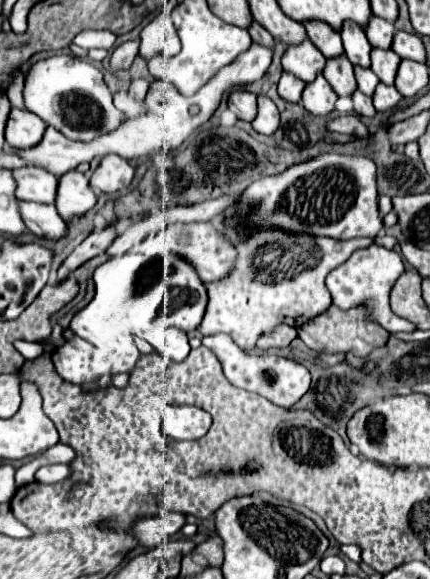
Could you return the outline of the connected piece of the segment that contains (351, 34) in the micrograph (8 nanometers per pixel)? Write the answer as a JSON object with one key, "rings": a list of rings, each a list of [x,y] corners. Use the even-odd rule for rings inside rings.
{"rings":[[[344,21],[342,25],[342,45],[344,45],[344,53],[346,57],[354,63],[354,65],[362,65],[362,67],[370,67],[370,43],[366,39],[366,33],[362,27],[358,27],[354,21]]]}

